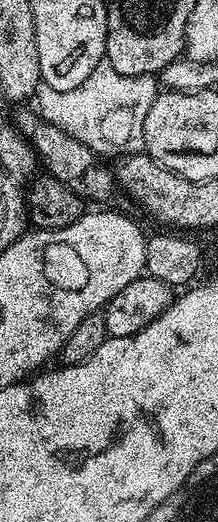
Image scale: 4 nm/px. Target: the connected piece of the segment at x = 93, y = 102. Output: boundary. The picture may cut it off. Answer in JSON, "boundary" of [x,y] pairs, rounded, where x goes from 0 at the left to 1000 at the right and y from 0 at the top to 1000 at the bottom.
{"boundary":[[[463,125],[358,163],[358,170],[179,176],[179,226],[206,236],[252,236],[312,259],[376,270],[463,301],[546,299],[555,293],[624,293],[661,280],[670,216],[706,201],[725,159],[693,144],[564,144],[505,125]]]}

